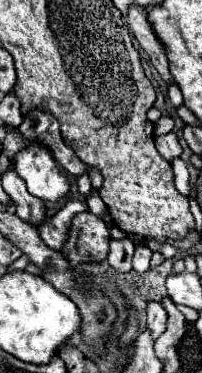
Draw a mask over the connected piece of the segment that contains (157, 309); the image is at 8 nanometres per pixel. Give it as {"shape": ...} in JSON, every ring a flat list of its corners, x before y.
{"shape":[[148,303,148,329,154,339,158,339,166,329,166,311,160,303]]}

